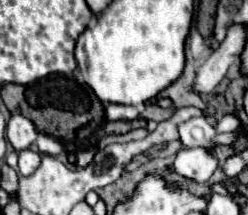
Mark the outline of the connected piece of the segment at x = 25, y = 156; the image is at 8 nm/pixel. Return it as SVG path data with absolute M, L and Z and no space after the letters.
M21 150L19 152L19 172L25 176L31 176L41 164L41 154L33 150Z

